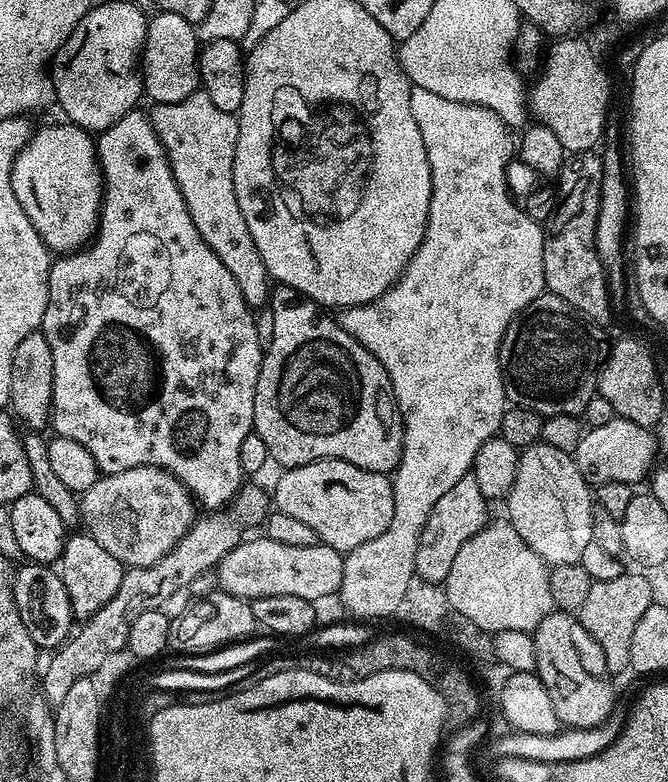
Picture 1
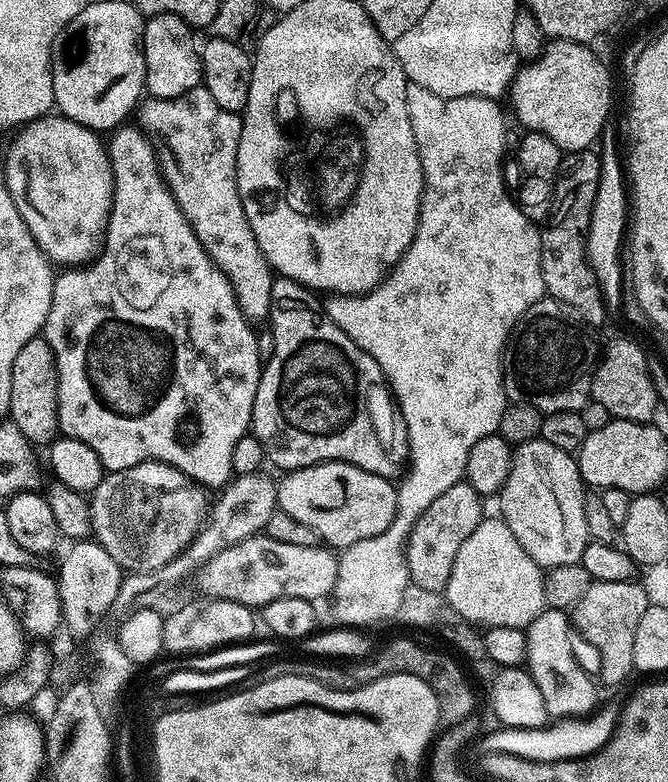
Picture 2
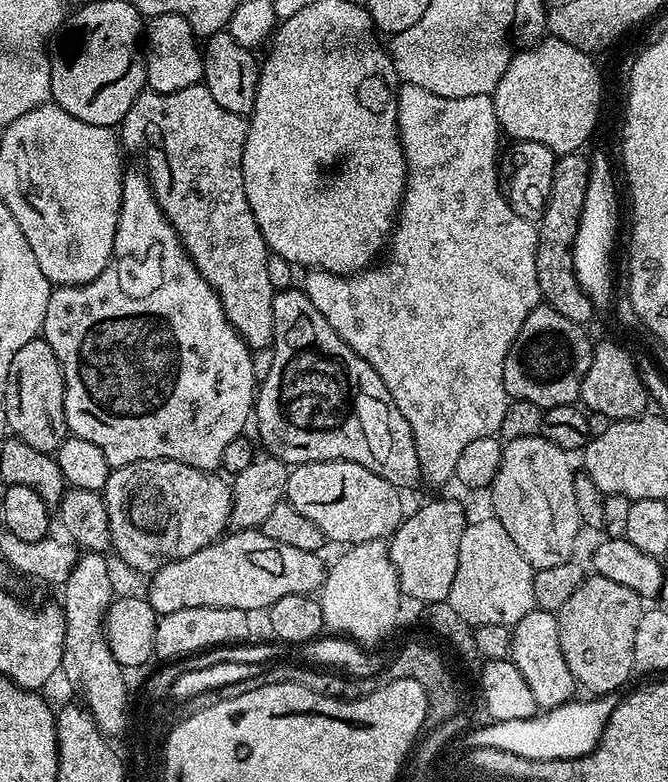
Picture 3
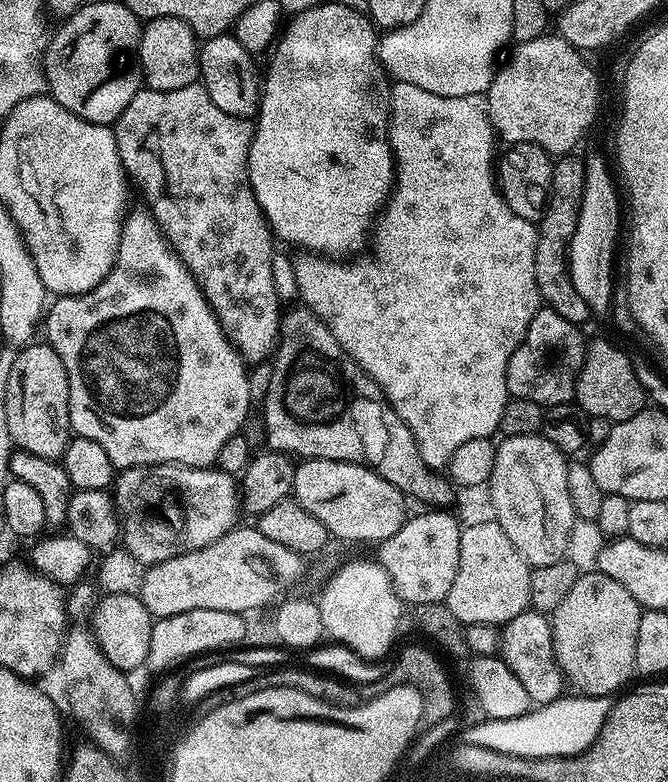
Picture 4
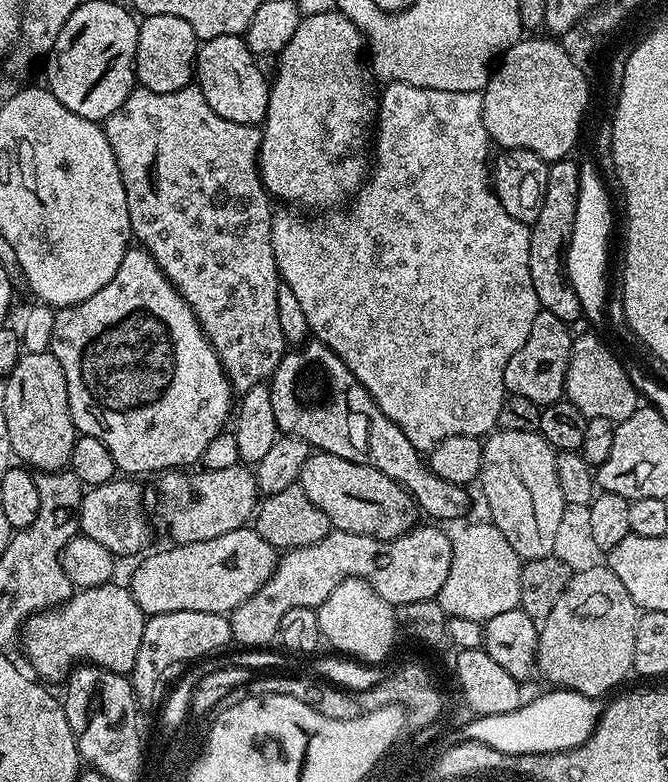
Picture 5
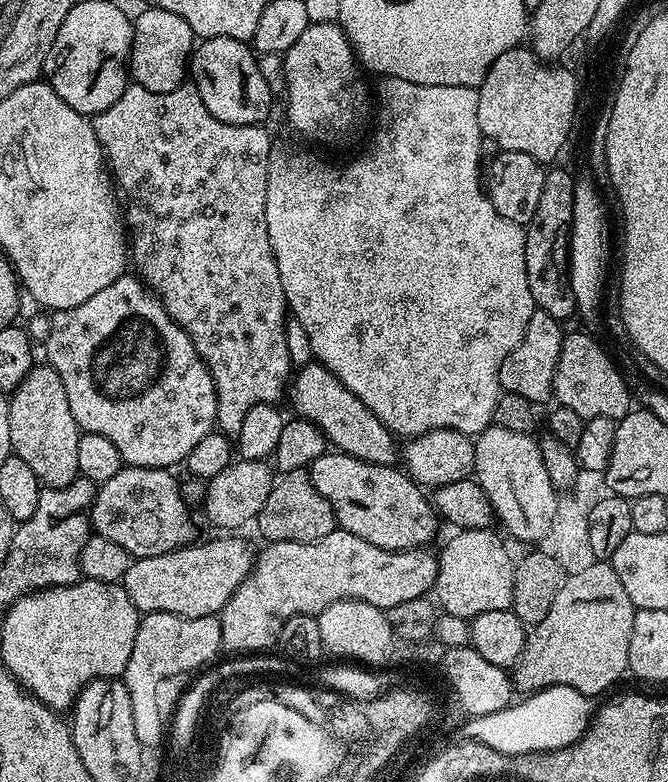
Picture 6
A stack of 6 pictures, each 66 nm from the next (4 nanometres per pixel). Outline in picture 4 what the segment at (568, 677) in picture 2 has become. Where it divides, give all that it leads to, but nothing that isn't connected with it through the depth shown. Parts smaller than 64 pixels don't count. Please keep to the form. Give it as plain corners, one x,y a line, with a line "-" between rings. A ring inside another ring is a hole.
529,610
518,614
508,624
499,629
500,659
518,674
518,682
526,686
526,694
530,694
533,705
539,706
554,702
562,696
566,688
566,681
560,667
556,665
556,656
552,650
552,626
549,617
543,612

